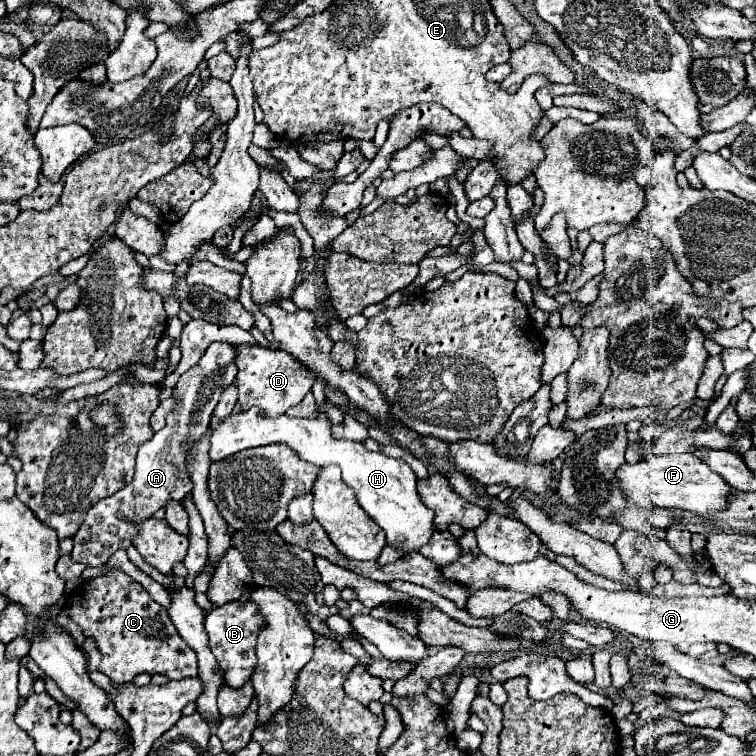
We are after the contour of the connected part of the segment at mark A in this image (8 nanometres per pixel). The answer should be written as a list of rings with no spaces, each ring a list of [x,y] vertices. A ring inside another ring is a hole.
[[[213,342],[201,360],[189,368],[177,382],[177,404],[175,408],[167,414],[167,424],[163,430],[155,432],[155,436],[145,442],[137,454],[137,468],[135,468],[135,480],[125,486],[121,492],[109,496],[109,500],[101,500],[89,508],[79,532],[73,536],[73,552],[71,560],[77,560],[79,564],[85,566],[103,566],[113,552],[117,550],[127,550],[133,544],[133,536],[137,536],[137,524],[141,520],[147,520],[163,508],[163,504],[169,498],[181,500],[191,488],[193,482],[189,480],[185,456],[189,450],[189,444],[193,440],[199,440],[203,432],[209,426],[211,414],[219,402],[221,392],[225,386],[229,386],[235,376],[237,376],[237,364],[235,364],[235,346],[229,342]],[[177,468],[181,468],[181,476]],[[123,516],[123,518],[121,518]]]

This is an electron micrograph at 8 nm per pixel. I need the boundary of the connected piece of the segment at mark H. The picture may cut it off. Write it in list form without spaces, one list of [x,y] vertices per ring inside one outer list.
[[[315,379],[311,392],[317,398],[319,406],[319,416],[317,418],[289,418],[289,416],[279,416],[279,418],[267,418],[263,416],[257,408],[251,408],[247,412],[231,414],[225,420],[217,424],[211,436],[211,450],[209,456],[213,462],[223,460],[235,452],[241,452],[245,448],[255,448],[255,446],[265,446],[265,444],[275,444],[275,442],[285,442],[289,444],[303,460],[325,466],[325,464],[337,464],[343,472],[343,482],[355,490],[359,506],[385,530],[387,534],[387,544],[393,544],[393,548],[401,548],[401,556],[419,552],[421,546],[429,542],[429,536],[433,536],[435,524],[433,524],[433,510],[429,510],[415,486],[415,472],[411,466],[403,460],[395,460],[385,456],[383,452],[369,452],[361,442],[349,442],[349,440],[335,440],[331,436],[331,422],[327,414],[323,412],[325,404],[325,381]]]

